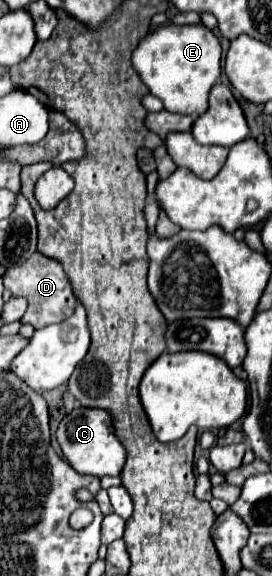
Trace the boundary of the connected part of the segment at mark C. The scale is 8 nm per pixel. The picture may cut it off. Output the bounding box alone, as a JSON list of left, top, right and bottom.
[56,407,126,477]

